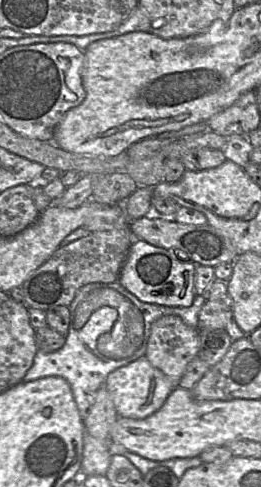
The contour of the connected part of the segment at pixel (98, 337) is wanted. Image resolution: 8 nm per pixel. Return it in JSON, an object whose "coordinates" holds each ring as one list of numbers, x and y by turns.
{"coordinates":[[119,281,86,284,76,292,68,306,70,325,63,346,51,353,37,349,23,381,47,376,64,378,71,386,79,413,85,420,97,391,104,385,109,373,145,356,154,321,165,315,176,315,188,326,197,328,198,314,205,302,202,295,196,295,189,307,168,307,140,301]]}

